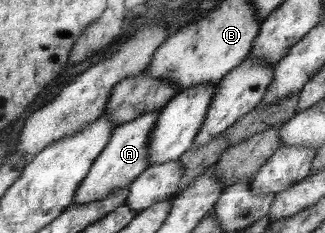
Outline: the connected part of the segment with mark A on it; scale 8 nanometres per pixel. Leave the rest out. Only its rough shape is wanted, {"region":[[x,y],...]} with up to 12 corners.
{"region":[[160,112],[113,128],[73,200],[102,200],[150,166]]}

